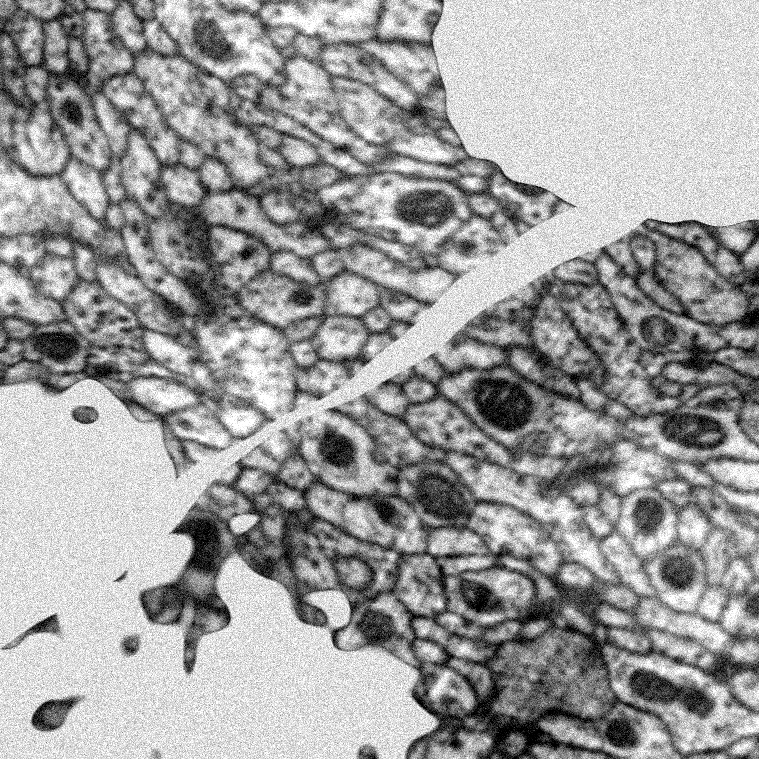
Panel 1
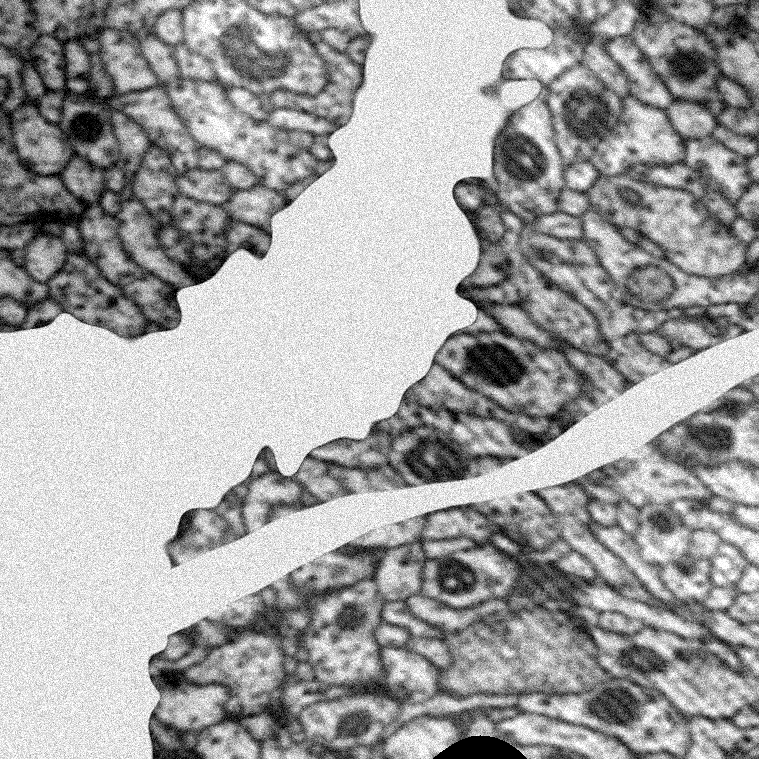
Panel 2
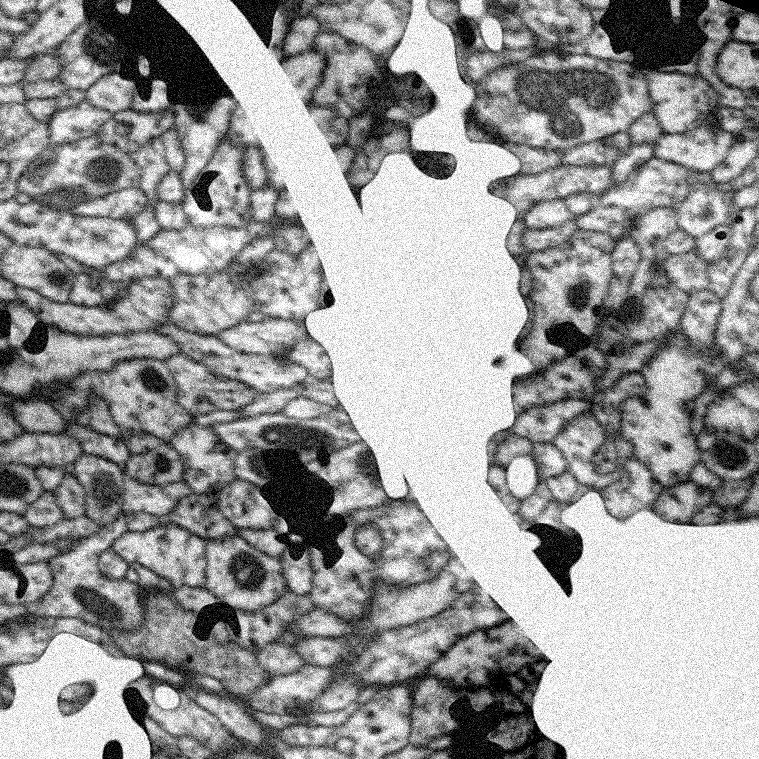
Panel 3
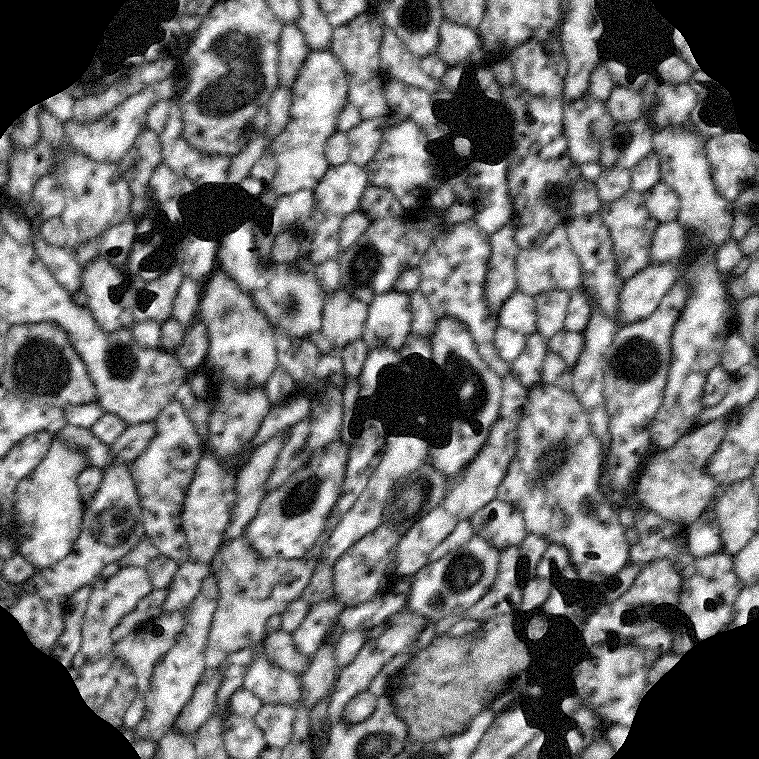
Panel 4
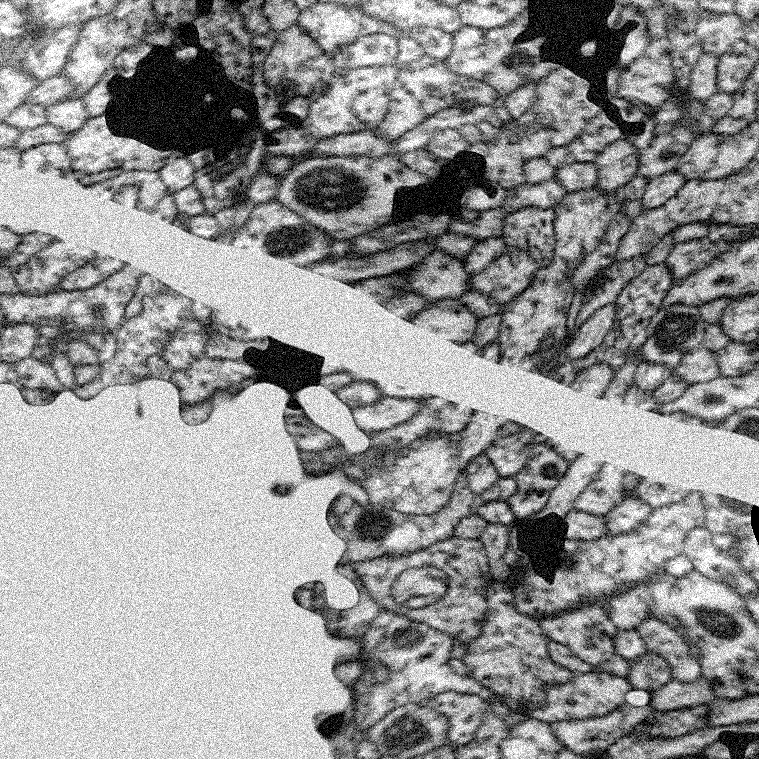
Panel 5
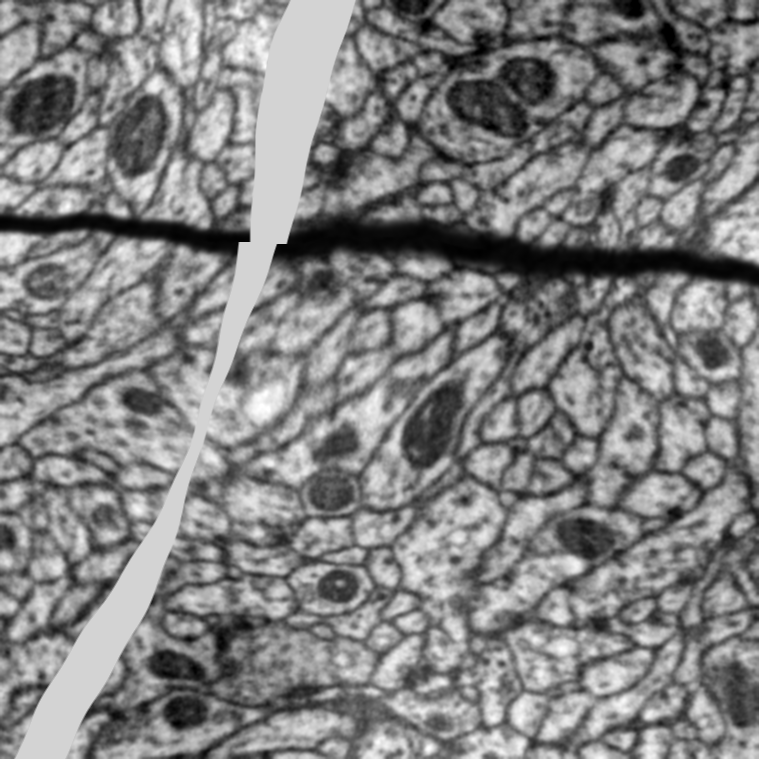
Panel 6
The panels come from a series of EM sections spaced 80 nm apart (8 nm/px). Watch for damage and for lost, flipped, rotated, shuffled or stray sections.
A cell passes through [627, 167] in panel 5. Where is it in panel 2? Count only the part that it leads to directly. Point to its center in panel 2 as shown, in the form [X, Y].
[154, 188]

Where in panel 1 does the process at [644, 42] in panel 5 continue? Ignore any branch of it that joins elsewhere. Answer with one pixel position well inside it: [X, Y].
[127, 27]

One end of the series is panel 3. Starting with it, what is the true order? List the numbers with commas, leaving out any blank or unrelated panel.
3, 6, 4, 2, 1, 5

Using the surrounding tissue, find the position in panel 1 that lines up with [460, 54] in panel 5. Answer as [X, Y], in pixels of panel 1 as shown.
[257, 43]

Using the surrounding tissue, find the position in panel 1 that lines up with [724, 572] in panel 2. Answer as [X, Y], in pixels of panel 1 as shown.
[715, 573]

